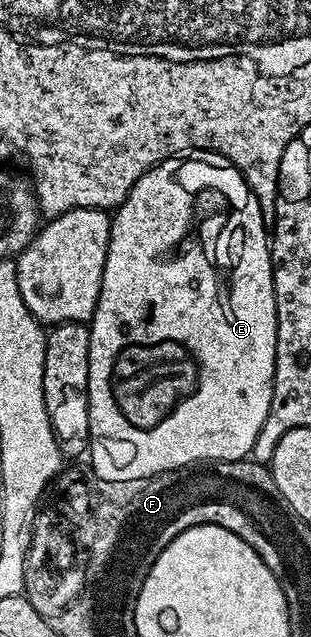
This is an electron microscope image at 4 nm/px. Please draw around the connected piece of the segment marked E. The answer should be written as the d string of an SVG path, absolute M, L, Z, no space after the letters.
M154 166L148 170L144 175L140 175L140 179L136 179L136 183L132 187L132 191L126 196L126 200L118 206L116 212L113 214L110 223L110 238L108 239L108 251L104 259L104 275L100 283L100 295L96 303L96 311L93 317L90 318L88 324L90 327L90 346L88 347L88 419L90 420L90 447L88 450L88 458L90 457L89 468L100 479L105 481L116 481L121 478L137 477L141 479L144 476L156 475L157 472L162 471L182 471L185 465L194 465L197 461L213 461L219 463L221 461L240 461L250 457L252 447L256 443L256 435L260 435L260 427L264 427L264 419L268 419L268 411L272 407L272 391L274 390L274 372L276 371L276 343L278 342L278 308L276 307L276 295L274 294L274 264L270 258L270 242L271 238L268 236L268 221L262 216L262 208L260 203L250 205L248 209L242 211L240 219L242 219L242 227L200 227L204 223L196 225L196 241L192 243L180 243L178 245L178 233L186 227L184 221L188 221L190 215L190 205L192 205L192 193L196 193L196 187L202 183L206 183L206 173L202 171L202 177L190 177L190 179L182 179L168 173L166 167Z

